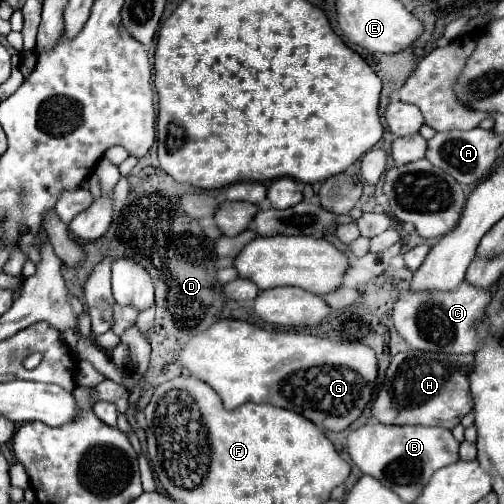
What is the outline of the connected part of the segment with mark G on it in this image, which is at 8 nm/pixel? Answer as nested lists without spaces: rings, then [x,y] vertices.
[[[223,319],[213,323],[207,331],[189,339],[181,351],[181,363],[191,375],[211,385],[223,399],[225,409],[235,409],[247,401],[269,403],[281,409],[295,411],[313,421],[323,431],[345,431],[371,401],[377,383],[377,355],[363,343],[339,343],[327,337],[303,335],[295,331],[269,331],[247,321]]]

